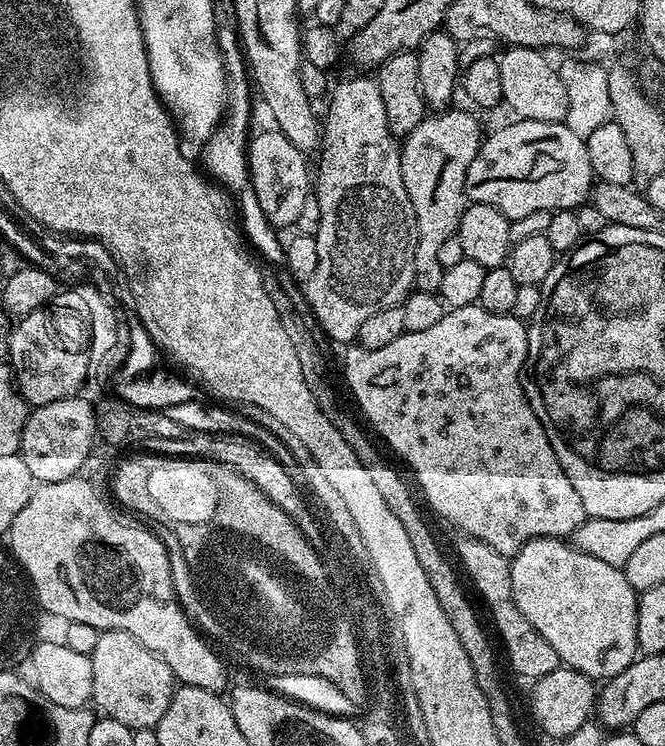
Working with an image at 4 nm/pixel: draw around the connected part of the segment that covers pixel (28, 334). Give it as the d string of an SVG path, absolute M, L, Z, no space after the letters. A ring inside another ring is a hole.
M62 291L52 299L52 302L44 308L34 310L28 316L21 316L15 321L16 329L12 333L6 336L8 342L8 350L6 353L7 359L12 365L12 371L14 373L14 379L16 387L19 388L21 396L28 401L29 405L39 406L41 404L49 404L50 402L58 402L59 400L65 400L68 396L75 396L81 391L80 387L86 384L86 378L84 377L84 359L83 359L83 345L88 338L88 312L84 305L83 300L80 300L78 296L65 296Z

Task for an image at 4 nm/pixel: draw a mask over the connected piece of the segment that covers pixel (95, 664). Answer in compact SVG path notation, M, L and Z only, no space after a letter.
M101 631L98 646L94 646L92 658L93 705L101 708L103 715L130 729L155 728L166 714L174 691L174 677L170 666L156 656L142 642L125 632Z

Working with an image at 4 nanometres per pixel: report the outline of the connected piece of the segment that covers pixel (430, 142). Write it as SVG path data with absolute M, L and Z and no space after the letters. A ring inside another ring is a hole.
M456 111L425 115L411 134L403 137L400 149L402 182L406 182L418 226L414 270L415 287L421 292L436 292L440 287L445 268L438 260L438 250L442 242L457 235L460 215L466 207L466 170L470 170L470 162L474 162L482 143L479 122L468 112Z

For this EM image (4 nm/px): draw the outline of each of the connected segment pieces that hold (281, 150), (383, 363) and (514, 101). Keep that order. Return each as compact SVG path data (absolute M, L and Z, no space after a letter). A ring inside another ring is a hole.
M278 130L260 132L248 142L248 174L258 203L266 218L277 230L291 229L296 223L298 213L306 198L310 195L310 172L305 153L300 152L290 138L286 138Z
M480 303L462 306L461 308L448 308L444 317L430 330L425 332L406 332L394 338L394 342L381 348L361 348L353 346L343 353L344 376L348 379L348 388L352 391L354 399L360 403L364 411L363 419L371 424L375 435L381 436L402 459L408 463L410 471L416 475L428 504L444 520L449 520L459 531L466 536L473 536L486 546L498 550L498 554L506 557L515 556L522 546L526 546L528 540L537 540L539 536L550 536L553 538L571 537L578 526L586 519L582 498L570 486L570 478L566 478L566 470L558 462L558 454L554 454L554 446L550 446L550 438L546 438L546 430L542 422L538 422L538 414L530 406L530 402L524 393L524 363L528 360L528 324L511 314L490 314Z
M508 48L503 55L499 55L499 73L502 77L502 90L504 104L510 108L517 119L530 121L544 121L563 123L568 112L568 94L562 82L559 63L548 57L551 56L543 49L535 48Z

